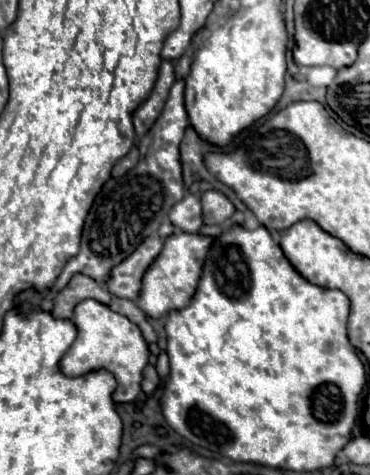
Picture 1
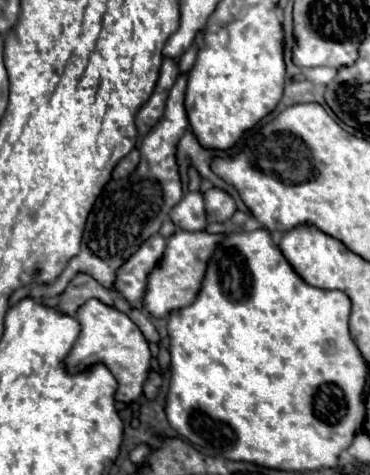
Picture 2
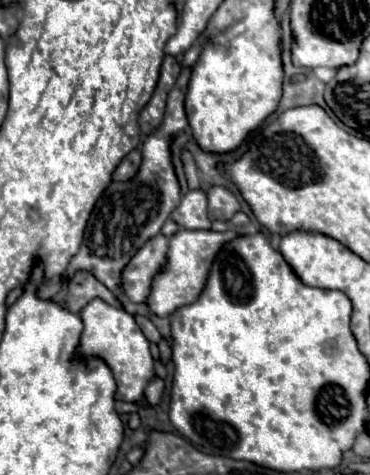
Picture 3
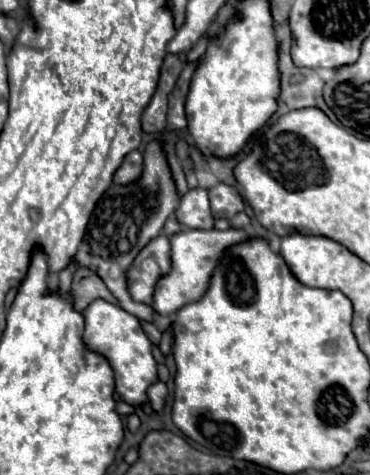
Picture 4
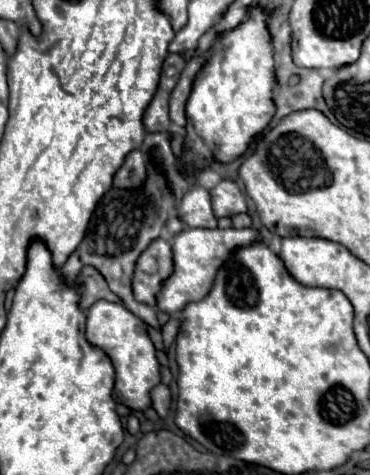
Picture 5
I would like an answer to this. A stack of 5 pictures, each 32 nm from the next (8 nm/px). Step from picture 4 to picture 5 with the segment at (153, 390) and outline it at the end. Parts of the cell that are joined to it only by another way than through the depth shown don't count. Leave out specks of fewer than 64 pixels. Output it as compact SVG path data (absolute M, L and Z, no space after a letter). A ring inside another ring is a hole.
M158 384L156 388L152 388L150 398L152 398L152 408L154 408L162 418L166 418L168 408L170 408L170 390L168 390L164 384Z

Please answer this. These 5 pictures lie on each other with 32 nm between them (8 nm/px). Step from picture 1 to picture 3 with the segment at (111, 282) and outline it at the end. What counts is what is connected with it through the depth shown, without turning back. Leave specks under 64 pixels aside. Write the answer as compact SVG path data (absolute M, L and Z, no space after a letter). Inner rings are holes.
M156 234L124 266L120 288L128 296L128 300L132 300L134 304L142 304L148 298L154 274L160 272L166 264L166 250L168 250L168 238Z

